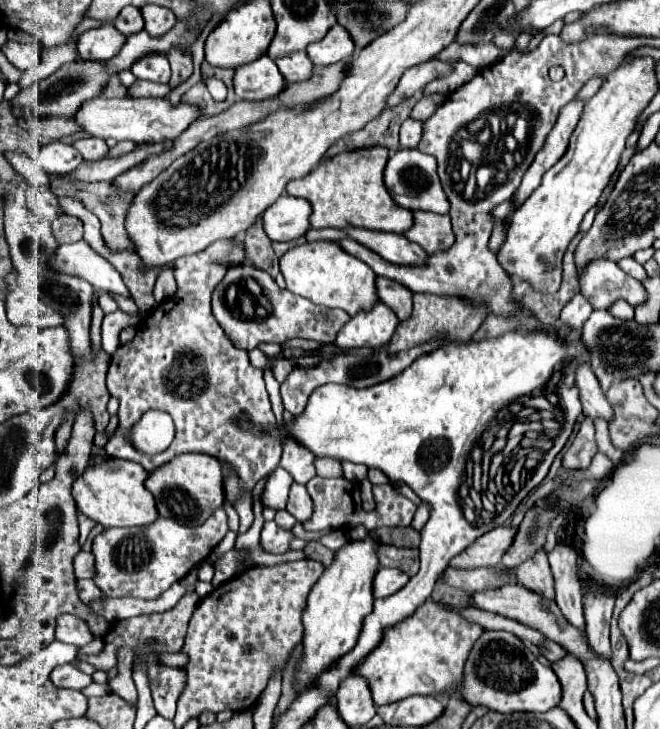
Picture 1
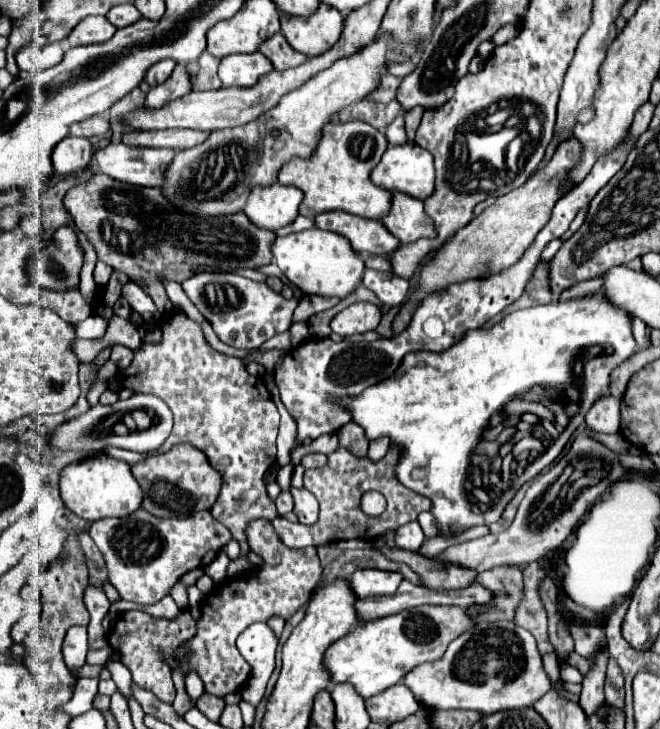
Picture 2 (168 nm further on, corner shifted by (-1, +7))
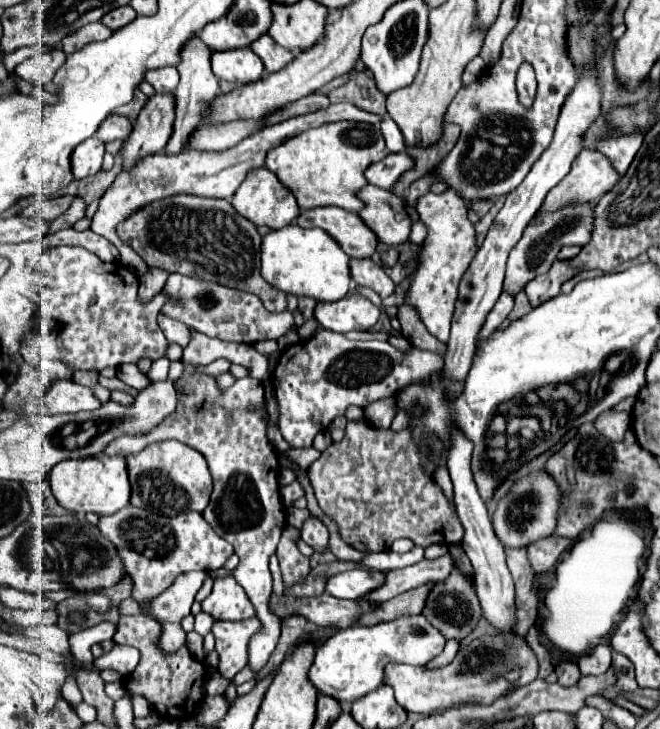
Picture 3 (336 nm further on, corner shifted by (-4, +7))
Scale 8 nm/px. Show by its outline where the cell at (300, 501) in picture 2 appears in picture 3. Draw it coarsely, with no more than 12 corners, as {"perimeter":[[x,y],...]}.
{"perimeter":[[309,517],[301,529],[301,539],[315,553],[329,551],[327,527]]}

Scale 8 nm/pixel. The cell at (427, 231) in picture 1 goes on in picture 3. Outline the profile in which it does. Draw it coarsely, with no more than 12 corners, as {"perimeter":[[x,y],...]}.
{"perimeter":[[365,185],[359,217],[379,243],[409,239],[411,219],[397,195]]}

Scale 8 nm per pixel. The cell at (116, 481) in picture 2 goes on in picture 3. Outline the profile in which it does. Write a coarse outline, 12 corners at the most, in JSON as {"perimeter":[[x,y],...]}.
{"perimeter":[[125,457],[61,461],[49,473],[57,503],[113,515],[129,505]]}

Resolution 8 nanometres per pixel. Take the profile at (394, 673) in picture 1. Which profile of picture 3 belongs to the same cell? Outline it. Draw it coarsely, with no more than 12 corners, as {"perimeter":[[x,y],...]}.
{"perimeter":[[423,615],[353,625],[317,645],[307,677],[353,703],[387,663],[425,665],[445,637]]}

